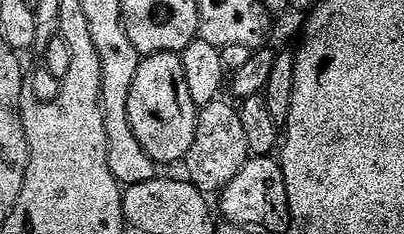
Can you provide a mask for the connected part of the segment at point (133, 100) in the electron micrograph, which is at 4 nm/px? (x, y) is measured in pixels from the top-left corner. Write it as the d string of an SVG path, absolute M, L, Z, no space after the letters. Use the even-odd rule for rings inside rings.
M150 54L142 57L131 94L127 100L127 116L135 140L143 144L143 152L158 164L180 163L195 140L199 108L187 92L187 76L183 76L180 54Z

